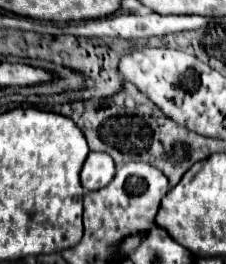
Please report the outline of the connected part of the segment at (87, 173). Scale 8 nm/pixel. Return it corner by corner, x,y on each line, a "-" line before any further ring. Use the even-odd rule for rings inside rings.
88,153
80,177
82,177
82,187
88,191
106,187
114,177
112,157
108,153

